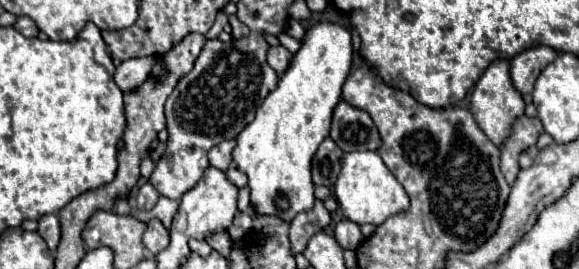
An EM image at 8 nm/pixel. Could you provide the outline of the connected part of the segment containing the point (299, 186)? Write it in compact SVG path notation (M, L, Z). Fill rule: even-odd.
M316 22L316 24L308 26L308 28L304 30L304 38L300 40L298 52L292 54L292 60L290 60L286 72L278 78L276 88L264 98L262 106L256 110L256 118L236 136L236 148L234 148L234 152L232 152L232 158L234 158L234 162L238 164L238 168L240 168L242 172L246 172L246 176L248 176L248 186L250 186L250 190L252 190L252 204L256 204L258 214L274 214L274 216L282 218L284 222L290 222L298 212L306 212L306 210L310 210L310 208L314 206L314 200L316 200L316 198L314 198L314 184L312 184L312 178L310 178L310 162L312 162L312 156L314 156L316 148L320 146L320 142L322 142L322 140L328 136L328 132L330 132L332 112L334 112L336 104L338 104L340 98L342 98L342 84L346 82L346 78L348 78L348 74L350 74L350 68L352 68L352 32L350 32L346 26L334 24L334 22Z

